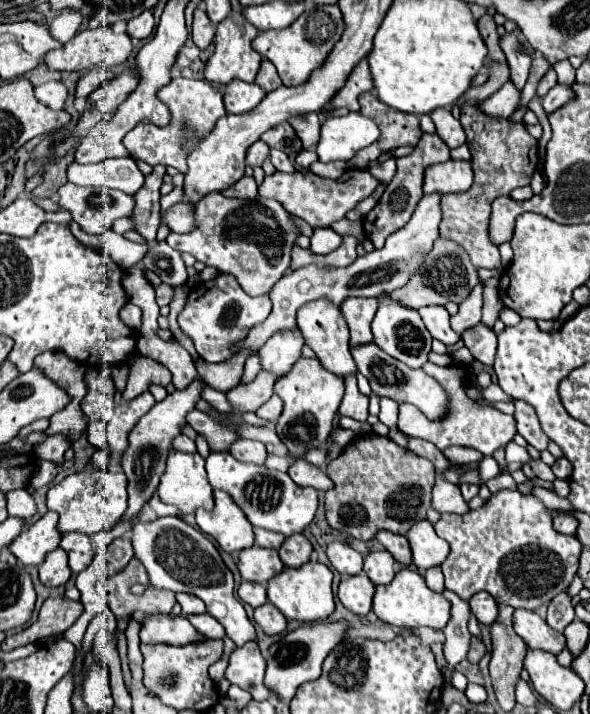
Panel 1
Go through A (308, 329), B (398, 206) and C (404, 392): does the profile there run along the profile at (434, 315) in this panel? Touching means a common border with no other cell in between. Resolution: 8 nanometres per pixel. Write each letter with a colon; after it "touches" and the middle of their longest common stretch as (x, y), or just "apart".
A: apart
B: apart
C: apart

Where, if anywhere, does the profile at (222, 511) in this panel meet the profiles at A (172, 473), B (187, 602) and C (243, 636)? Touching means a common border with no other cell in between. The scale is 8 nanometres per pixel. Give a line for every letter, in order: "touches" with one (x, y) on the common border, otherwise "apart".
A: touches (203, 507)
B: apart
C: touches (205, 533)

